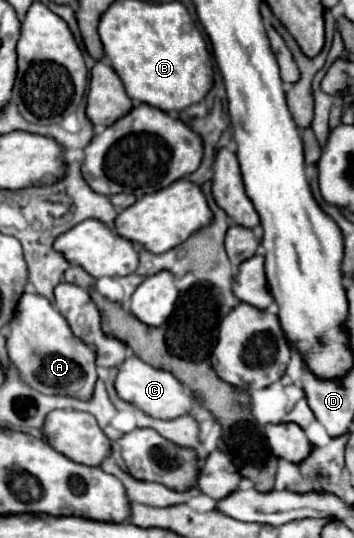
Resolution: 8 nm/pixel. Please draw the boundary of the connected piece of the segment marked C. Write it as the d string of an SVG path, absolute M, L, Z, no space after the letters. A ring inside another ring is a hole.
M135 355L125 359L125 363L119 367L115 389L121 399L137 405L141 411L157 419L177 419L181 415L187 415L191 405L195 403L195 399L185 391L181 381L171 371L155 369Z

